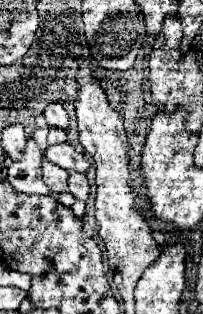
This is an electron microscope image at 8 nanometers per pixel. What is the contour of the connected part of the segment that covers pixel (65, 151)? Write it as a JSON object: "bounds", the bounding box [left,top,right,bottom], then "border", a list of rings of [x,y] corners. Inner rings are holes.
{"bounds":[44,142,90,172],"border":[[[62,142],[62,144],[54,144],[54,146],[48,146],[46,152],[44,152],[46,160],[58,164],[60,168],[66,168],[66,170],[78,170],[78,172],[86,172],[90,162],[86,160],[84,154],[76,152],[70,144]]]}

